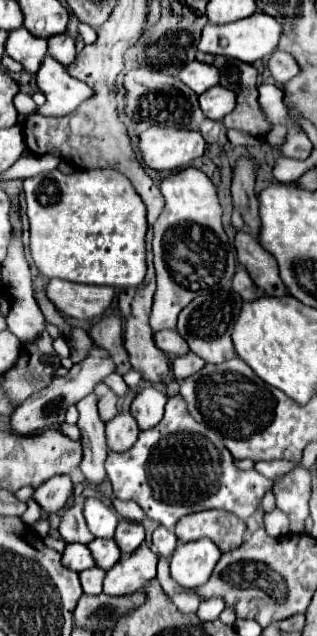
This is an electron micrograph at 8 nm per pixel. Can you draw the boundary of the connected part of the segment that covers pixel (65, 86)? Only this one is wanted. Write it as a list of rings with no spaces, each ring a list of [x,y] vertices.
[[[46,53],[46,57],[44,57],[42,67],[36,73],[36,81],[38,81],[40,91],[46,97],[46,103],[35,111],[40,115],[52,115],[52,117],[68,115],[74,109],[78,109],[78,105],[82,101],[92,97],[90,87],[84,85],[82,81],[70,77],[66,67],[62,63],[54,61],[54,57],[50,57],[50,53]]]

